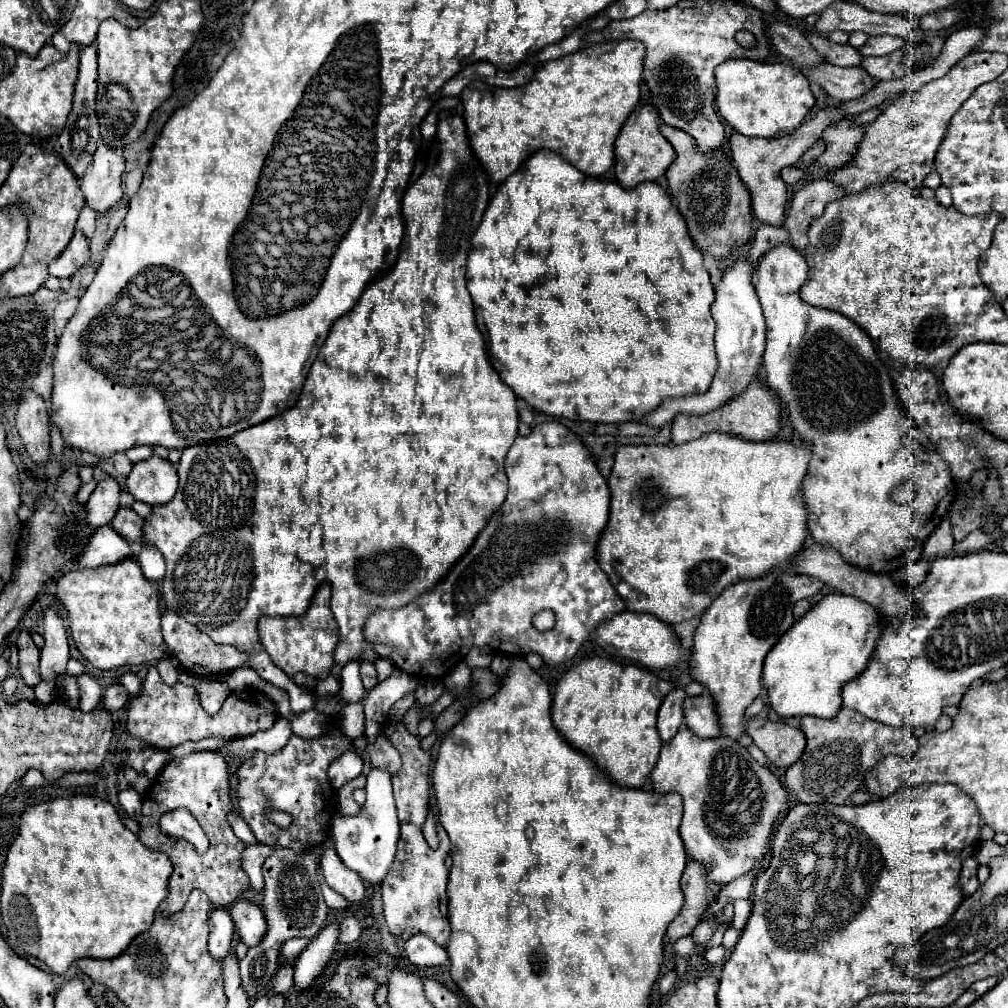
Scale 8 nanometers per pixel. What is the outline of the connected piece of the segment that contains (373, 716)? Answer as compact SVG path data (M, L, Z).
M395 669L391 677L381 681L367 697L365 697L365 735L373 737L379 725L389 717L389 709L395 701L399 701L405 693L415 691L417 679Z

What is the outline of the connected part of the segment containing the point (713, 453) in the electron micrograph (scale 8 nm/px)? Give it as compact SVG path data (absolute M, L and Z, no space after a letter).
M711 431L709 435L703 435L699 439L681 443L681 445L621 445L615 453L615 465L609 475L609 489L611 489L611 509L609 509L609 523L601 535L601 541L597 545L597 561L601 569L607 573L611 585L619 593L619 597L625 601L629 611L635 613L649 613L659 617L661 621L675 625L691 617L699 617L713 599L729 585L739 579L751 579L751 577L763 577L765 573L791 563L791 559L805 547L807 533L809 533L809 507L803 503L803 479L807 475L807 463L811 459L811 445L809 443L793 443L793 441L759 441L753 443L749 439L741 439L735 435L725 435L719 431Z

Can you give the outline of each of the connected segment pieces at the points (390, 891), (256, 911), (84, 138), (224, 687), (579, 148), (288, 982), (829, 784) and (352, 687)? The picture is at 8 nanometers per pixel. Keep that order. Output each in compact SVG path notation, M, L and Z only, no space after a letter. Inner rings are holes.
M411 823L401 825L401 839L397 845L397 855L391 865L391 871L381 883L383 895L383 913L387 927L393 935L409 939L417 933L429 935L437 945L445 945L449 939L449 919L447 919L447 877L449 869L445 867L445 857L449 855L449 837L441 827L439 831L439 849L431 849L421 831Z
M241 899L229 909L229 915L233 915L235 931L239 933L241 941L249 947L255 947L265 935L265 927L267 927L263 911L255 903Z
M95 45L81 47L79 53L79 77L75 83L75 95L73 95L73 109L67 117L65 129L61 135L55 139L55 151L65 159L65 163L73 169L77 177L81 177L91 163L91 155L97 149L99 141L99 123L97 123L97 113L95 113L95 93L97 93L97 51Z
M213 675L213 677L203 677L201 679L201 683L197 685L197 693L199 693L203 709L209 715L213 715L223 707L225 699L231 695L231 689L229 689L225 677Z
M627 39L617 43L595 43L561 59L547 61L539 65L533 73L533 79L521 87L505 89L491 87L485 81L471 81L461 93L465 107L463 119L473 151L485 167L489 179L493 183L505 181L529 155L539 149L551 149L559 153L585 175L603 175L615 163L615 139L619 135L619 129L639 101L643 61L645 45L641 41Z
M283 965L271 979L271 991L273 993L287 993L293 987L293 967Z
M841 707L833 719L807 715L801 719L801 731L807 737L805 753L785 771L785 787L801 803L845 805L849 803L849 795L859 787L863 773L873 767L877 759L889 753L911 757L917 751L917 739L911 727L891 727L867 719L857 711L849 711L849 707Z
M349 661L343 671L341 671L341 689L339 689L339 697L347 699L347 701L359 701L365 697L365 689L361 683L360 677L360 662Z

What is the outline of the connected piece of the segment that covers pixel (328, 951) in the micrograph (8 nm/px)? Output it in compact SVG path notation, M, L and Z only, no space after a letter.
M339 921L327 923L327 927L321 929L321 933L311 939L307 949L301 951L297 963L295 963L295 987L297 991L309 989L313 985L313 979L323 971L327 961L333 955L333 949L337 945L339 937Z

